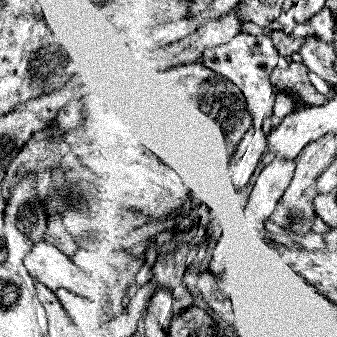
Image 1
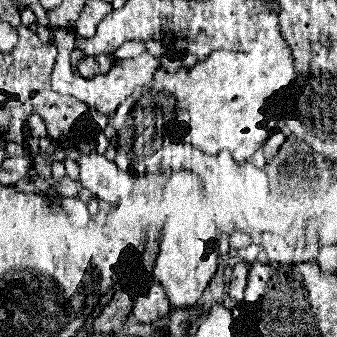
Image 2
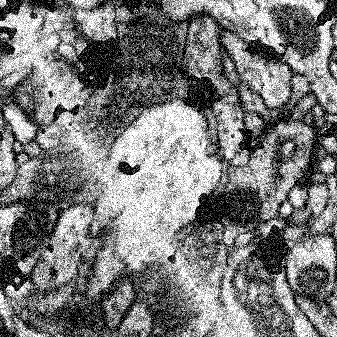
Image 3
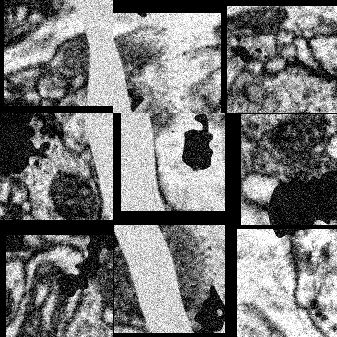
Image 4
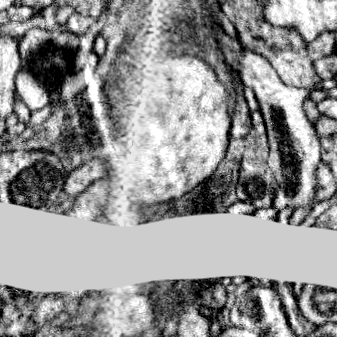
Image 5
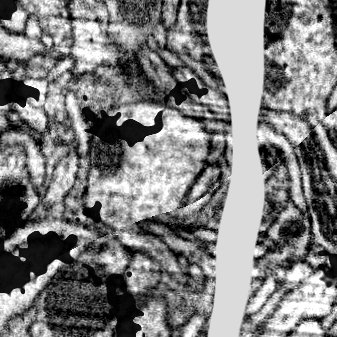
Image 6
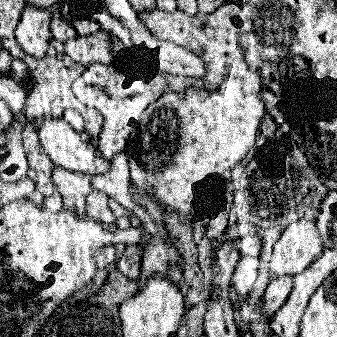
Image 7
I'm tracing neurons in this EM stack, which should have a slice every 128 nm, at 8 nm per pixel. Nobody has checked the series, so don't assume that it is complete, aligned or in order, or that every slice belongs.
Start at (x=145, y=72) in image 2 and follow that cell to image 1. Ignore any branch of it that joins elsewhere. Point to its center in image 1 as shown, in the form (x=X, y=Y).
(x=244, y=63)

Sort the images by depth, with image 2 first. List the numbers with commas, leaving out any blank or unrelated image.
2, 7, 1, 6, 5, 3, 4

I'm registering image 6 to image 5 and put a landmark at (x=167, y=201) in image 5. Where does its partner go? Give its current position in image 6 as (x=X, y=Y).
(x=165, y=233)

